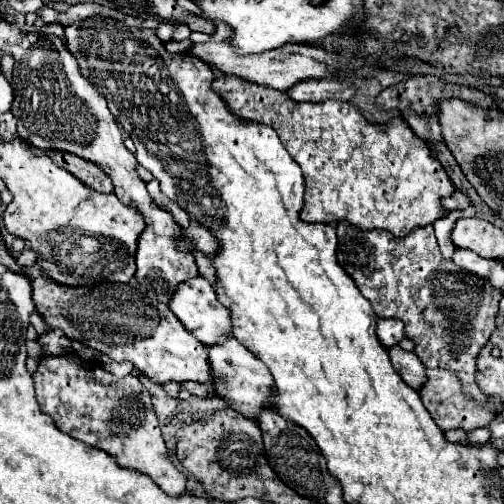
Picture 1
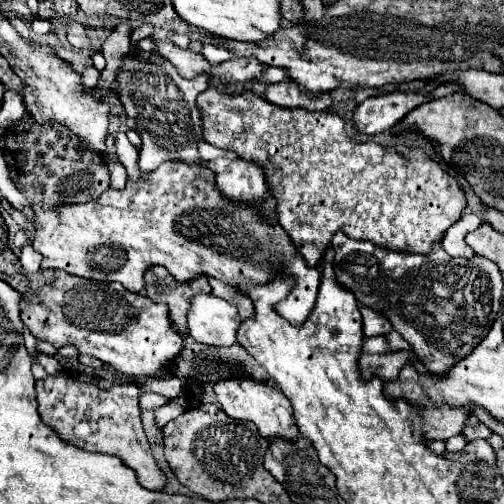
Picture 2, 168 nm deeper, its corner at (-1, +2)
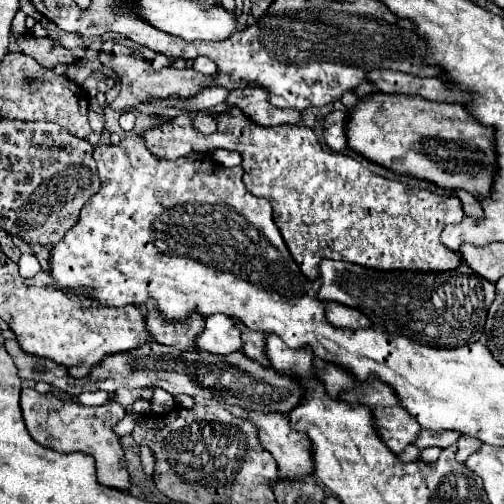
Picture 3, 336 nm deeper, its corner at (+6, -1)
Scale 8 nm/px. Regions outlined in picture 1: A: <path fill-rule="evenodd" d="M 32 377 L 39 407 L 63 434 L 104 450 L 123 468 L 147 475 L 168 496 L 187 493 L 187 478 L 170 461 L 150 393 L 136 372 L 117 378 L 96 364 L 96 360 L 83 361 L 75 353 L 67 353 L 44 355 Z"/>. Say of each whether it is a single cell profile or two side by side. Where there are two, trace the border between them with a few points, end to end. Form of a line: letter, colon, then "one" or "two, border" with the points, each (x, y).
A: one

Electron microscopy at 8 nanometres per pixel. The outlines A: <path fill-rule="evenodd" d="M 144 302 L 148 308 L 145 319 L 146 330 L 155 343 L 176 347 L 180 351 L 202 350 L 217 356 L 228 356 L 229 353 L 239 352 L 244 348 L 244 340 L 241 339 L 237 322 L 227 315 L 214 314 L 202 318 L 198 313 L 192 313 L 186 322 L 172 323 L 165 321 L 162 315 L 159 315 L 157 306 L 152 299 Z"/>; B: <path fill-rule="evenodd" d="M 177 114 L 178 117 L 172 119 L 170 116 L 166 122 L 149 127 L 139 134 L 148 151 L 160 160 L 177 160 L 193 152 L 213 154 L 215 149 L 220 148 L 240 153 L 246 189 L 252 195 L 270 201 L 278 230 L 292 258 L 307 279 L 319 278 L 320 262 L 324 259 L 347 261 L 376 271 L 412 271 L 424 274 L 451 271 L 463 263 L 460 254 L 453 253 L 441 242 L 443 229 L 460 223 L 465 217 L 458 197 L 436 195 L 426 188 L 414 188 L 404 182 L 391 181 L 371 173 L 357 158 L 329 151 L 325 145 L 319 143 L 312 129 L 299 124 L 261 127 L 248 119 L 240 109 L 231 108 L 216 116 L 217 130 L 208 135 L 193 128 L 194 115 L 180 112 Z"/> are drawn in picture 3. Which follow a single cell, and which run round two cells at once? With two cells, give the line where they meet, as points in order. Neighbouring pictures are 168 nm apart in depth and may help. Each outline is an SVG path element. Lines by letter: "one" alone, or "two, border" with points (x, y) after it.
A: two, border (205, 318), (203, 329), (195, 339), (197, 349)
B: one

